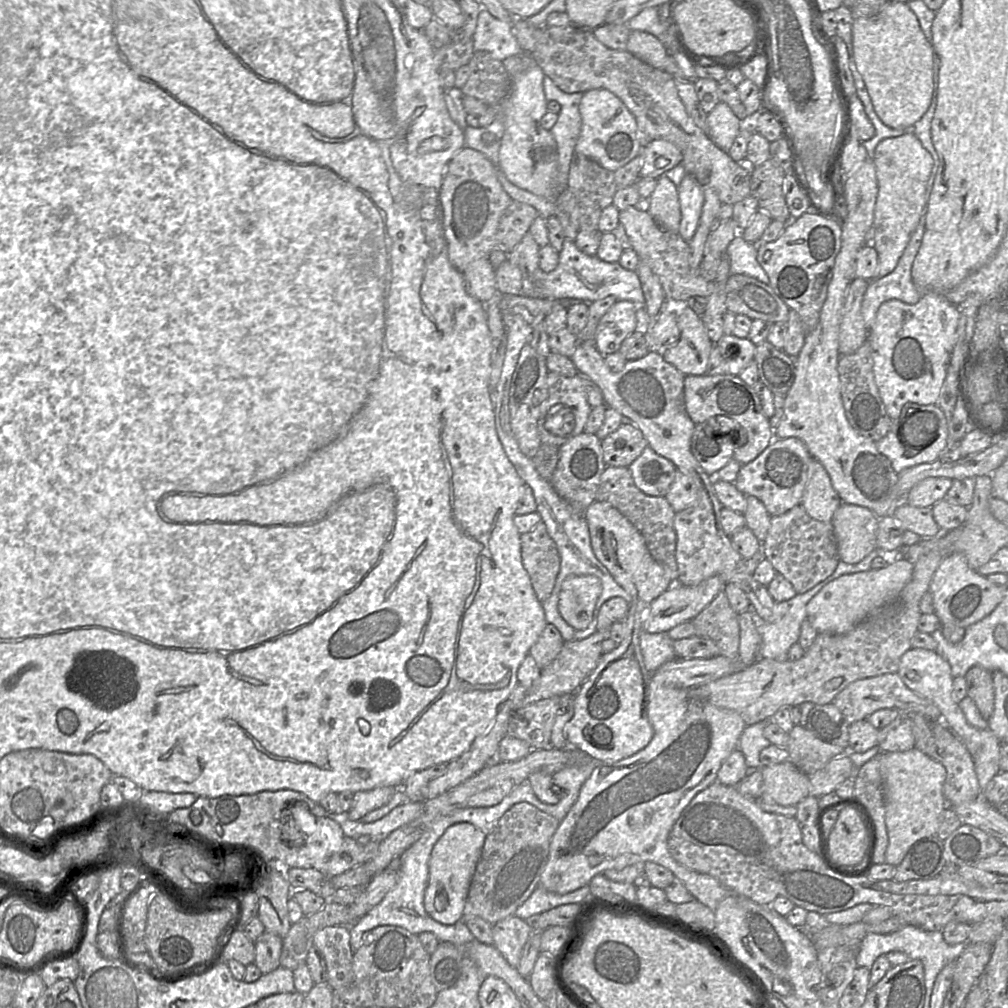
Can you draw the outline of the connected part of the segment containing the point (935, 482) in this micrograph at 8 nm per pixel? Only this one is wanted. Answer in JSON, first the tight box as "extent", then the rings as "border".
{"extent":[905,477,953,507],"border":[[[929,477],[910,489],[905,501],[915,507],[932,507],[946,497],[953,480],[946,477]]]}

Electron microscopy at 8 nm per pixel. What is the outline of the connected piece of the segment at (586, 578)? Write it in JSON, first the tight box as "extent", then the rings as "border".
{"extent":[558,575,602,630],"border":[[[573,575],[565,579],[559,594],[558,609],[576,630],[587,630],[602,593],[601,580],[594,575]]]}

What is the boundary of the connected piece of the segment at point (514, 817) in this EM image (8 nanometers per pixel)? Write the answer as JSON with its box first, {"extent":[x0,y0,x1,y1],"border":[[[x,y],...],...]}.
{"extent":[463,802,560,925],"border":[[[527,802],[517,803],[507,810],[494,830],[486,836],[482,853],[470,884],[463,911],[464,917],[478,916],[494,925],[506,917],[515,915],[517,908],[529,898],[539,885],[541,874],[548,861],[550,841],[559,824],[560,821],[558,819]]]}

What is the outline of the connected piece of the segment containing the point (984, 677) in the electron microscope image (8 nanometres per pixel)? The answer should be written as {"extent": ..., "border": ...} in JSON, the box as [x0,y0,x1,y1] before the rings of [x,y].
{"extent":[965,666,995,720],"border":[[[981,666],[971,667],[965,675],[967,695],[976,704],[981,716],[988,720],[994,710],[995,689],[993,675]]]}

